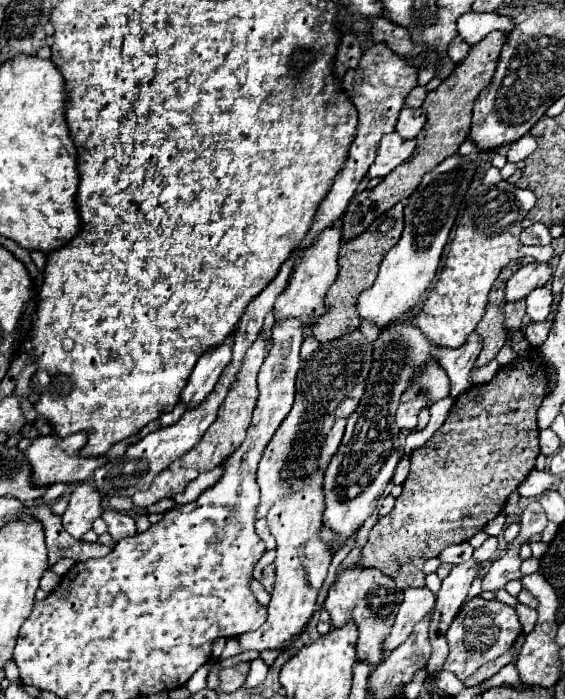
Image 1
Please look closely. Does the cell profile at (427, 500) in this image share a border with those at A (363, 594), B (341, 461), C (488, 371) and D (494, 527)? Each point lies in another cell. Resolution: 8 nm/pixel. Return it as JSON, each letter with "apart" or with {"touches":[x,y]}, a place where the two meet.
{"A":{"touches":[382,572]},"B":{"touches":[463,391]},"C":{"touches":[489,381]},"D":{"touches":[491,519]}}

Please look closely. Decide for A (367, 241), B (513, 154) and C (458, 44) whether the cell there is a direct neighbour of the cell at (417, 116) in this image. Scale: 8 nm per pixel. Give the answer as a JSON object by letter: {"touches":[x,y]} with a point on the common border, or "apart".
{"A":"apart","B":"apart","C":"apart"}

